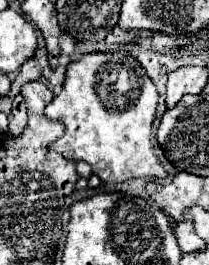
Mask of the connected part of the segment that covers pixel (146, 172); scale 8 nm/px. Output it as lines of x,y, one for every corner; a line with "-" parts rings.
127,51
83,55
81,61
69,63
61,93
45,107
47,119
65,125
63,137
51,143
51,149
65,159
89,163
105,183
137,177
163,179
167,173
151,143
157,97
157,87

